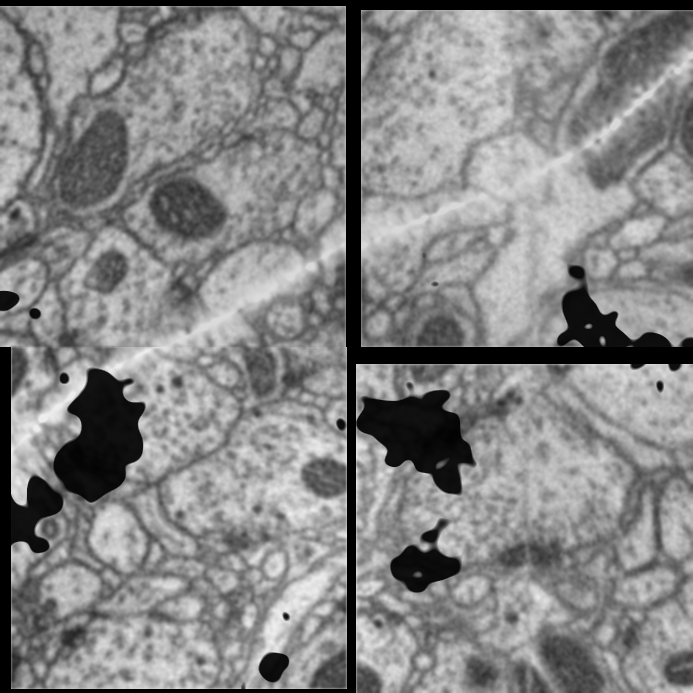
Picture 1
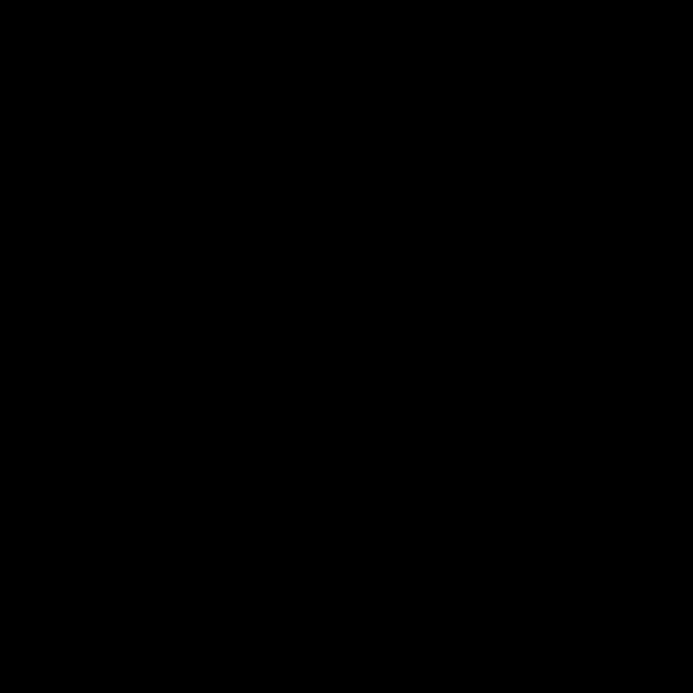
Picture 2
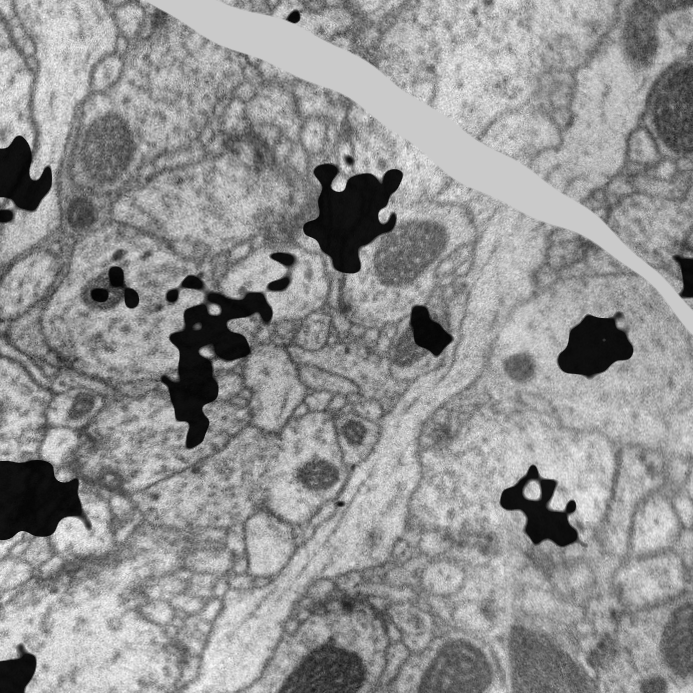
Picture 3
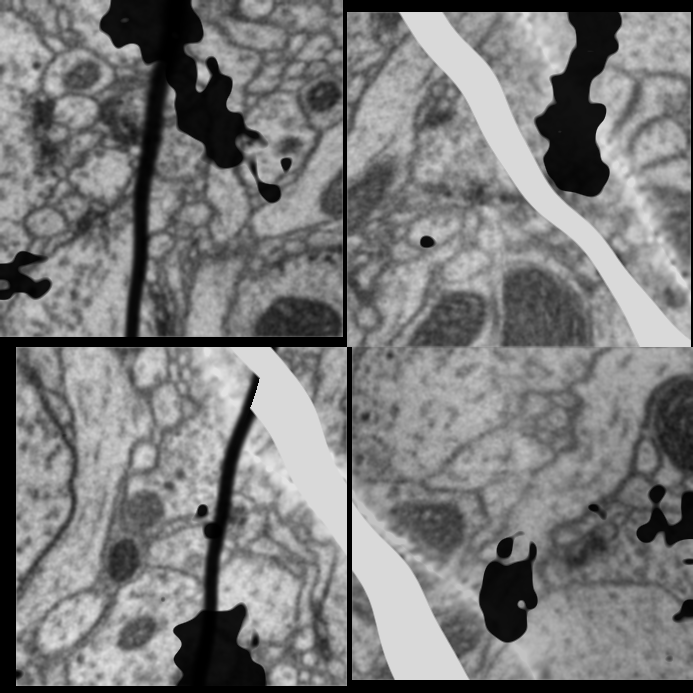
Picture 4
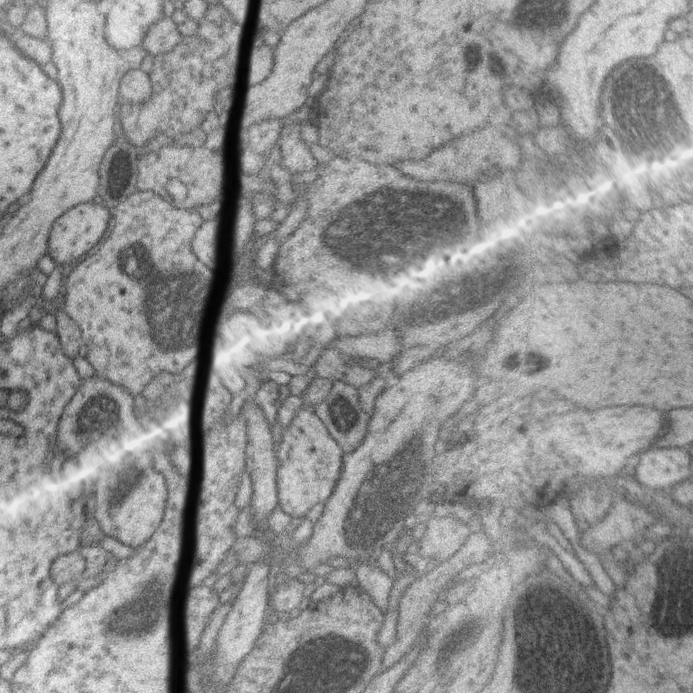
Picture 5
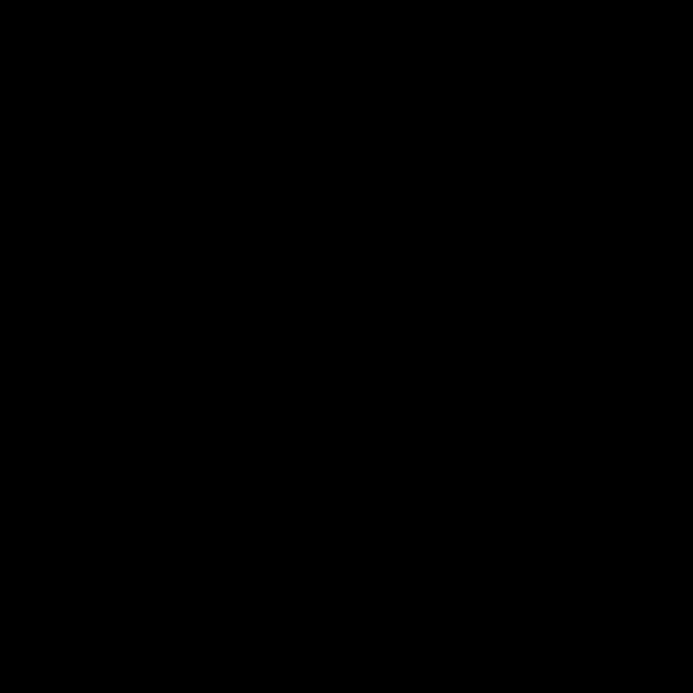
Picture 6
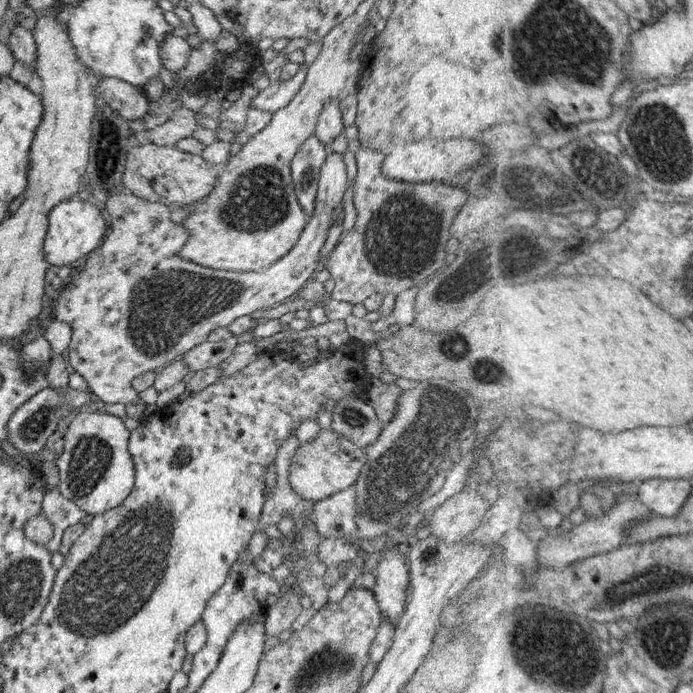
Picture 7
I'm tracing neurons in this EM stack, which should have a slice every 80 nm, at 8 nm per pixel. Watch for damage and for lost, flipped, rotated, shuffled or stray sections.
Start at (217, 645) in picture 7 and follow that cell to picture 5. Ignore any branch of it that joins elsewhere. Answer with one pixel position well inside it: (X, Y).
(192, 615)

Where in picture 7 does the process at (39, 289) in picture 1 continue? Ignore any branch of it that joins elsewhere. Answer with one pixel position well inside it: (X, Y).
(75, 228)

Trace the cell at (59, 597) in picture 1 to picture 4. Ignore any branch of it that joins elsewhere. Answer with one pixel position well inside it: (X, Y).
(43, 223)

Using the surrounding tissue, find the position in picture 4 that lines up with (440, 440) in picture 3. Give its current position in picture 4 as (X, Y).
(426, 111)

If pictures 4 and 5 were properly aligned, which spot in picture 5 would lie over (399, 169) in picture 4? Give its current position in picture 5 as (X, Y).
(408, 488)

